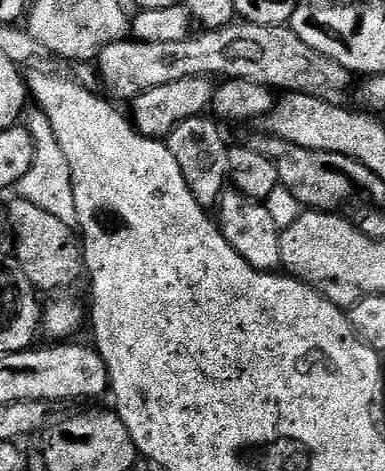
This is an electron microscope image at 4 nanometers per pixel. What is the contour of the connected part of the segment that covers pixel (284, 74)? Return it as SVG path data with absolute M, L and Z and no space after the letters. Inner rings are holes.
M234 22L226 24L224 28L210 28L202 33L202 36L190 35L189 39L183 42L139 42L132 38L111 42L95 57L95 67L103 77L104 83L106 80L110 90L118 96L116 99L125 102L132 102L147 90L155 90L155 86L167 86L171 82L179 82L179 78L207 76L257 81L282 93L311 94L315 98L326 100L329 104L345 106L350 103L349 96L351 100L351 93L355 88L354 73L347 71L339 62L335 62L335 58L327 58L327 54L311 50L311 46L307 46L307 42L303 42L303 38L299 38L299 34L295 34L292 27L284 24Z

